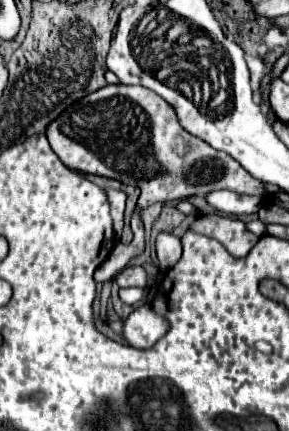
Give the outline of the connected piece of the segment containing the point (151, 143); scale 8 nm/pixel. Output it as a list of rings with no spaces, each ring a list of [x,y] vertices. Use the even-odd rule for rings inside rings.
[[[118,83],[90,93],[90,97],[76,101],[54,123],[50,123],[46,137],[66,167],[140,187],[138,211],[156,201],[206,195],[214,189],[270,197],[264,183],[254,181],[254,177],[250,177],[234,157],[216,151],[206,145],[206,141],[186,133],[186,129],[180,127],[174,109],[142,85]]]

